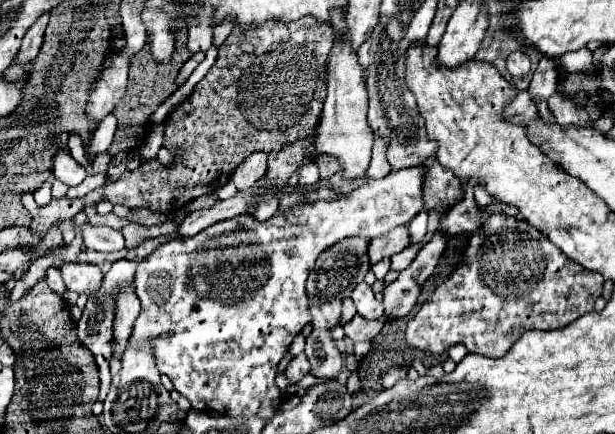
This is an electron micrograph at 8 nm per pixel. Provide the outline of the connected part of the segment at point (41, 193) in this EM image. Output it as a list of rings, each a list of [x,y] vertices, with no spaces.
[[[47,180],[33,196],[35,196],[35,202],[39,204],[39,206],[45,206],[49,200],[51,200],[51,186],[53,186],[53,182],[51,180]]]

